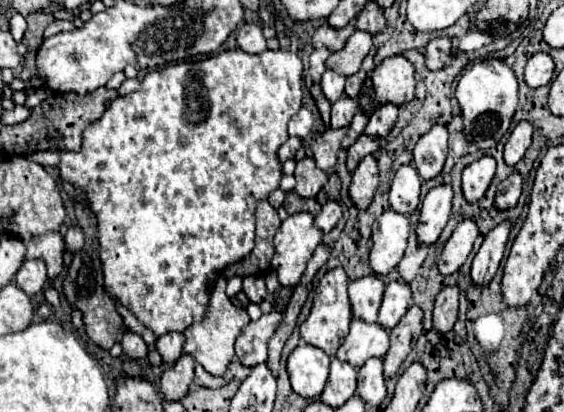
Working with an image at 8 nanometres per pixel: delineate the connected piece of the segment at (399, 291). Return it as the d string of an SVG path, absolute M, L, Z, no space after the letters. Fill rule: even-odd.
M403 280L389 282L385 288L385 294L383 294L383 300L381 300L377 324L383 326L385 330L391 330L393 326L397 326L397 322L401 320L401 316L407 312L409 306L411 306L409 284Z

